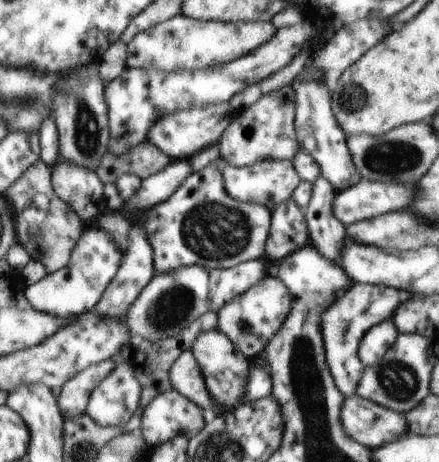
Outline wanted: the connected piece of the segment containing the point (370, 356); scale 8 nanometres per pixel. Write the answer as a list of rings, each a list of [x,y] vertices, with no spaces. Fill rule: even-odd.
[[[388,318],[384,324],[378,324],[376,328],[372,328],[372,332],[368,332],[368,336],[364,336],[364,342],[360,342],[357,352],[364,368],[382,359],[397,336],[391,318]]]

